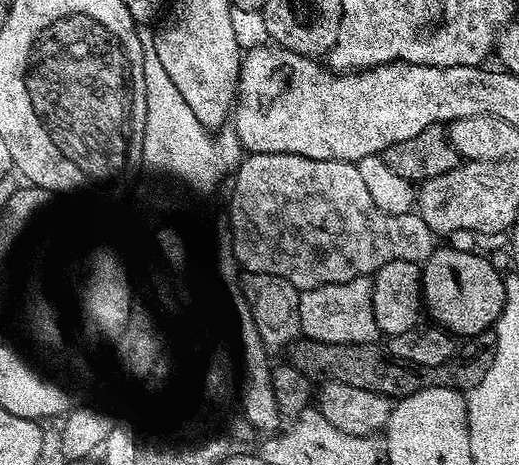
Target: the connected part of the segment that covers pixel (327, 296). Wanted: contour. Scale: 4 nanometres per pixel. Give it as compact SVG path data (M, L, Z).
M366 278L305 289L299 298L301 335L320 343L373 345L380 336L372 306L373 294L373 283Z

